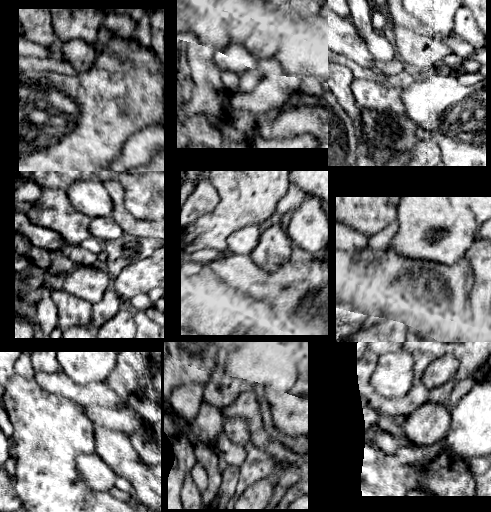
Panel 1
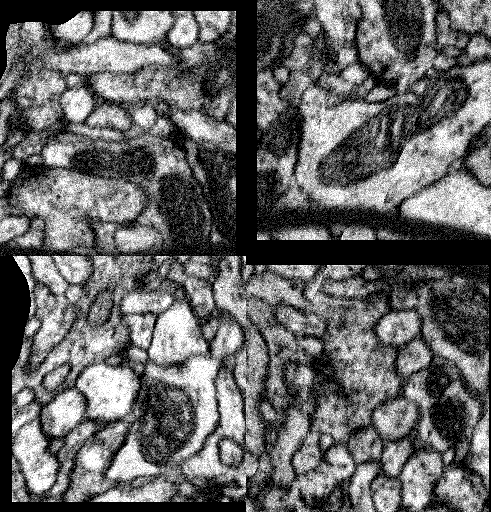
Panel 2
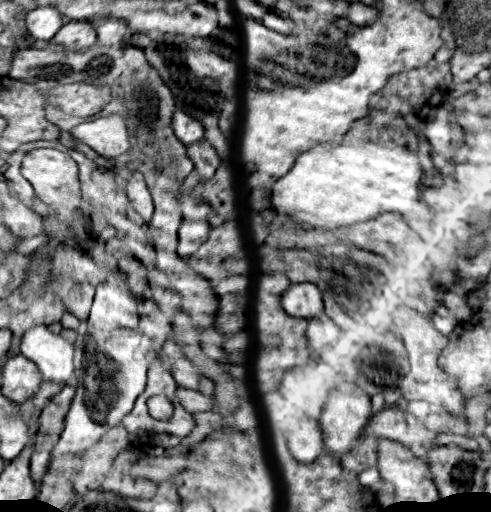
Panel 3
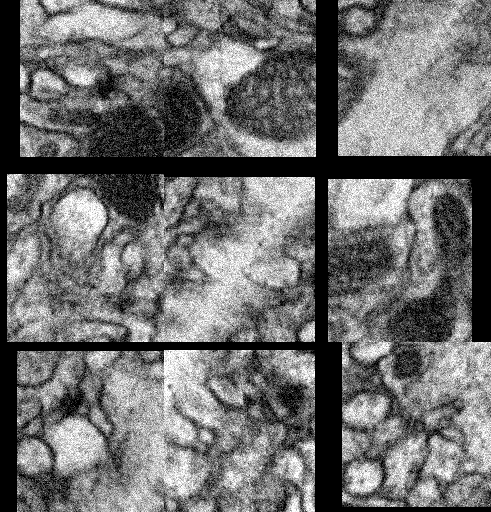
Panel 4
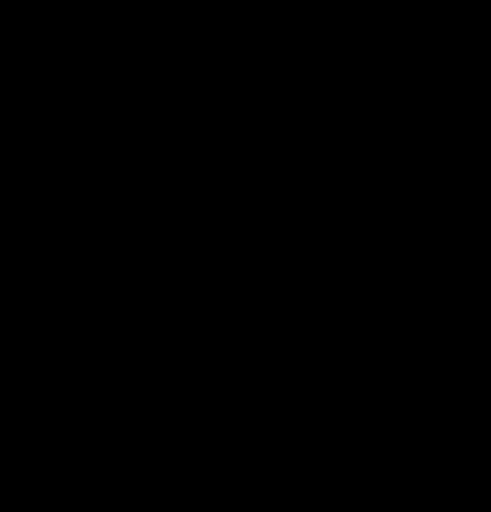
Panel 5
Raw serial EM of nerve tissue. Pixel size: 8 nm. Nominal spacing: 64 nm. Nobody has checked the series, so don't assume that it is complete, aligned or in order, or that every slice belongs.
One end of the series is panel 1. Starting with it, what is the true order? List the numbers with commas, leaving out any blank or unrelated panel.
1, 4, 2, 3

